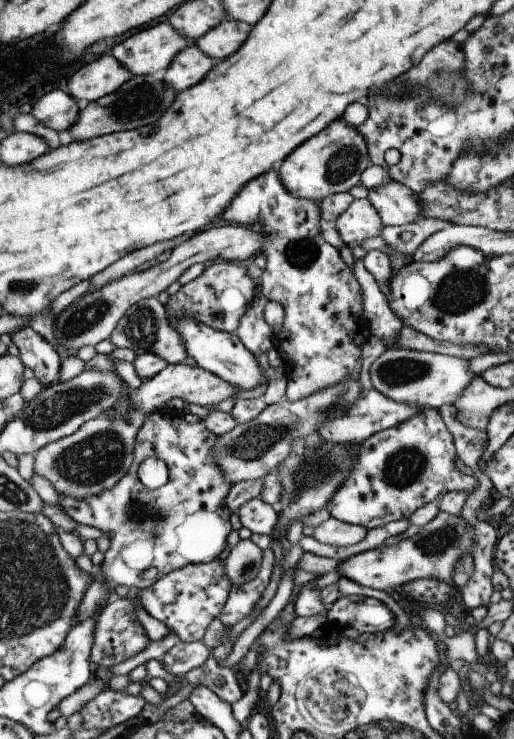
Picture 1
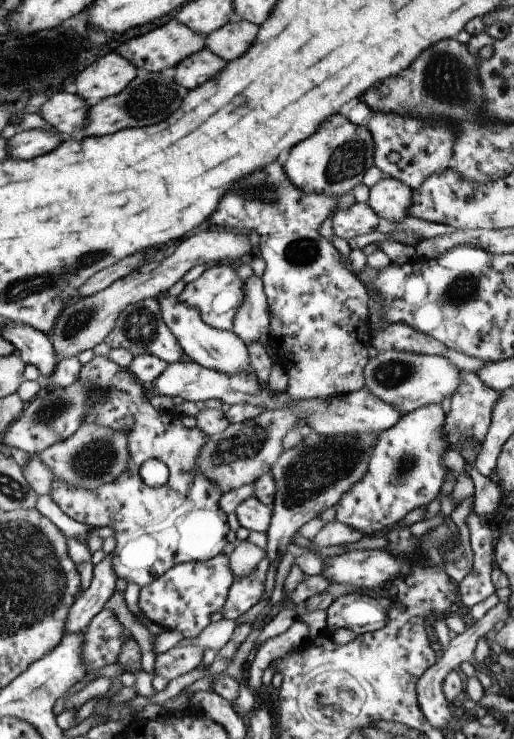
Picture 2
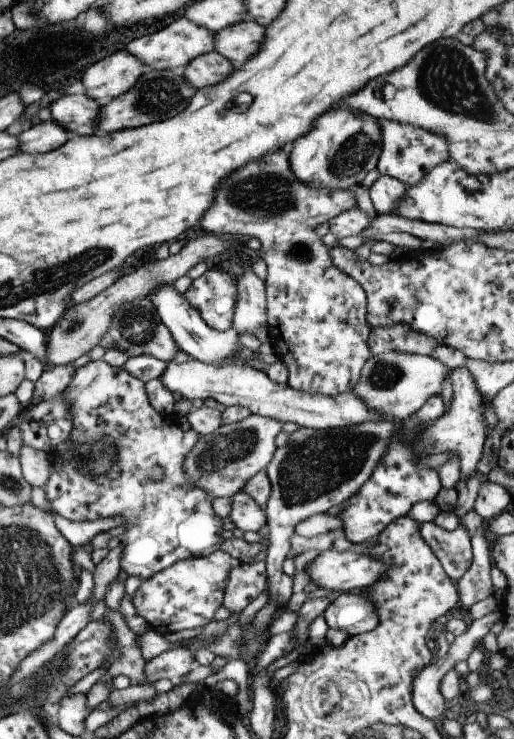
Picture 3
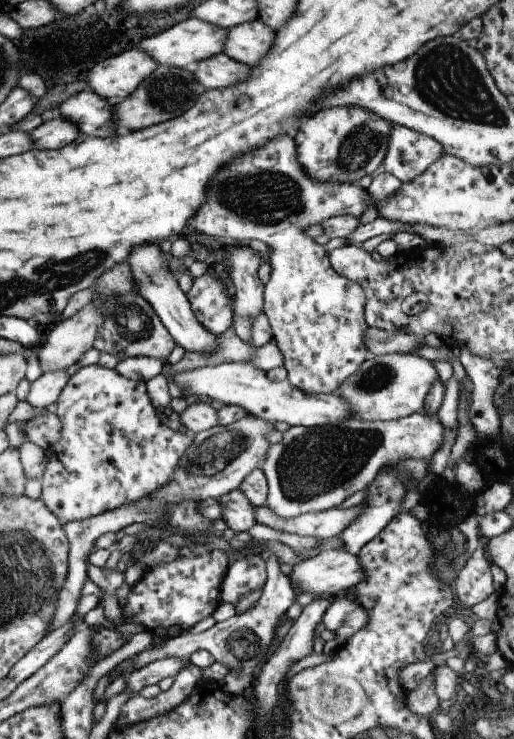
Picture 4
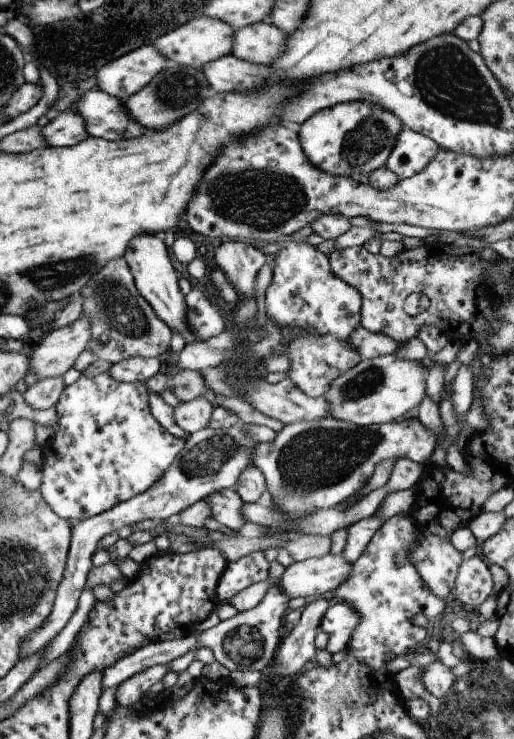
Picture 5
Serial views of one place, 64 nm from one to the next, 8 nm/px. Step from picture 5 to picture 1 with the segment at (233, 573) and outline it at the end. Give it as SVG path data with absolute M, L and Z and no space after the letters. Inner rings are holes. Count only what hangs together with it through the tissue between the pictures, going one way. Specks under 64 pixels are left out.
M269 546L263 550L262 566L260 566L258 576L242 586L230 589L226 604L219 617L224 626L230 628L240 620L254 614L254 608L258 606L258 601L262 598L262 594L270 582L272 572L274 572L274 552Z

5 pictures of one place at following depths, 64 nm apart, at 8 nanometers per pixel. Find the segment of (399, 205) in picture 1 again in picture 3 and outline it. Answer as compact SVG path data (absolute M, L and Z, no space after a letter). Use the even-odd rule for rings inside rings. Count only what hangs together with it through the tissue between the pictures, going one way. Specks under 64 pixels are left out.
M380 174L369 187L370 198L378 215L392 215L398 208L398 202L406 196L407 186L397 178Z

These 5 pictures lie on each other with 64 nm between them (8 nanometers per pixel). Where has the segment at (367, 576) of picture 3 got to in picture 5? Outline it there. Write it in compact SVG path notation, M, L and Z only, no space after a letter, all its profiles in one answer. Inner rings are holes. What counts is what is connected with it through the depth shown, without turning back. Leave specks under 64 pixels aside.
M326 554L322 558L295 561L278 579L286 598L302 597L310 601L336 590L352 574L353 564L343 554Z

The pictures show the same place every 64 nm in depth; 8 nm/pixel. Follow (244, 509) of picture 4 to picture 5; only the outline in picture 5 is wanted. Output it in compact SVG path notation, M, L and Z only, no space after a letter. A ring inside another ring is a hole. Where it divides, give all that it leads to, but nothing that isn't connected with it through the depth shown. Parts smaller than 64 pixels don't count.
M233 488L210 494L204 498L204 502L210 504L212 518L220 524L224 524L228 528L228 532L240 530L244 526L246 520L242 516L242 506L245 502L242 502L242 498L236 494Z

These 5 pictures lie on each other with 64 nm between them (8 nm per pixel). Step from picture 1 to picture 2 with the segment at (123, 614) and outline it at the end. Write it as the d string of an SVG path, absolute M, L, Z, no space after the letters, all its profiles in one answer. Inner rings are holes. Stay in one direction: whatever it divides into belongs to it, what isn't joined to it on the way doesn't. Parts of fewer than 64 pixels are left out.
M102 609L88 623L84 633L82 662L87 673L94 673L106 664L114 664L121 652L121 642L126 640L120 624L112 610Z

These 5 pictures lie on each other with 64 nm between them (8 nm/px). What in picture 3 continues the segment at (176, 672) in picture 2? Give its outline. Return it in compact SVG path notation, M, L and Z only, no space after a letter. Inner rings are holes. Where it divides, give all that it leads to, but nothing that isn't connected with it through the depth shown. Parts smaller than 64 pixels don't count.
M184 647L164 651L150 662L145 663L144 676L149 683L168 679L176 684L182 676L186 676L198 666L200 661L195 657L195 654L196 651L192 652Z

